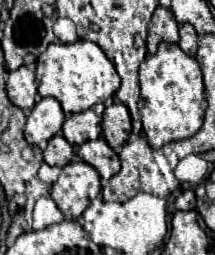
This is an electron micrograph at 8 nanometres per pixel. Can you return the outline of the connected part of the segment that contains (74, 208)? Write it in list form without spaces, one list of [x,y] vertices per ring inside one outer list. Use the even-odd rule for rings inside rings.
[[[83,161],[67,163],[51,187],[51,199],[57,203],[65,219],[77,219],[99,193],[99,173]]]

